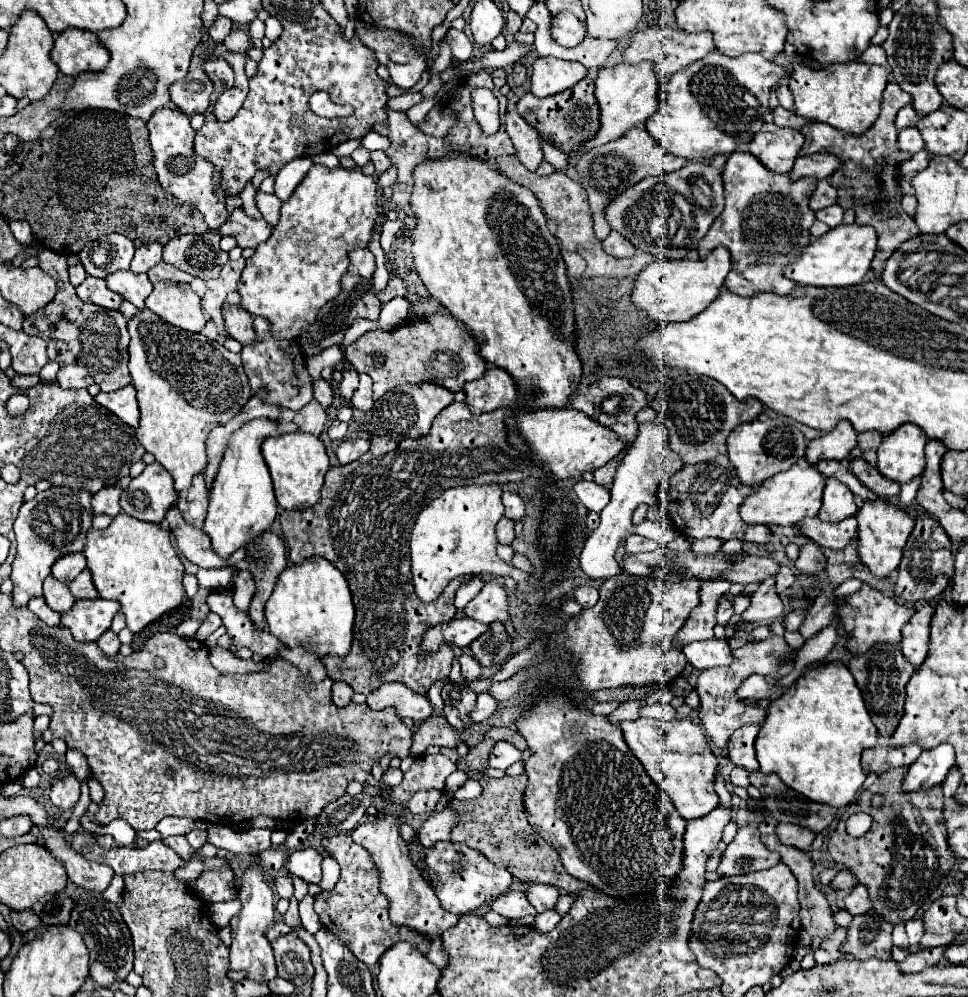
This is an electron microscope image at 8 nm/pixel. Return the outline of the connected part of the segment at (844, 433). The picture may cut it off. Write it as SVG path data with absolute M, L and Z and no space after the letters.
M841 420L835 430L823 434L809 442L805 460L815 466L817 460L845 460L847 454L857 446L857 432L851 428L851 422Z

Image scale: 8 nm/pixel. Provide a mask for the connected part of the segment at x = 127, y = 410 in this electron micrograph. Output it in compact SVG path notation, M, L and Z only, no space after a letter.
M125 386L119 392L109 392L109 394L99 392L95 396L95 402L99 402L103 408L107 408L115 416L119 416L131 428L137 428L139 408L137 408L137 400L135 400L135 388Z

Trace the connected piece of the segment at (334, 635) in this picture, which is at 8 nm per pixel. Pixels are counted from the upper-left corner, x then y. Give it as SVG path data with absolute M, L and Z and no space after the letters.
M311 556L301 564L291 564L281 572L265 606L269 632L285 646L305 646L317 656L345 656L353 640L355 608L343 574L323 556Z

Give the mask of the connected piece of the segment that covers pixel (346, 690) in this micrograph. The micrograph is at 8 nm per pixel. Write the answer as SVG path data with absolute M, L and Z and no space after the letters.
M343 682L333 684L333 704L335 706L339 706L339 708L347 706L351 702L351 696L353 696L353 690L347 684L343 684Z

